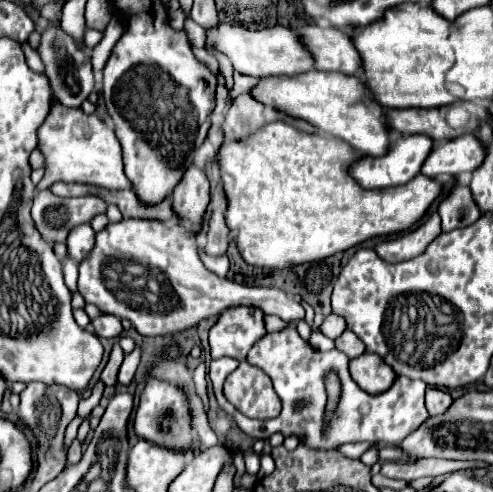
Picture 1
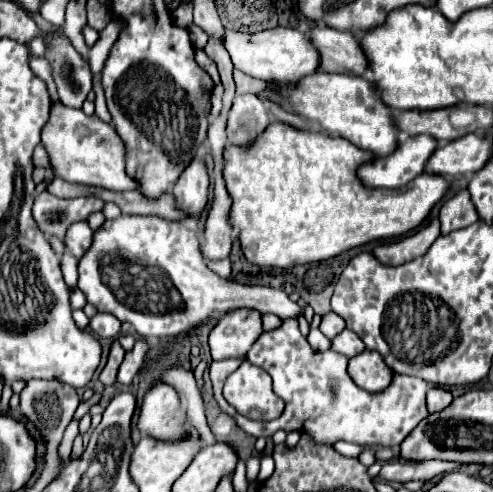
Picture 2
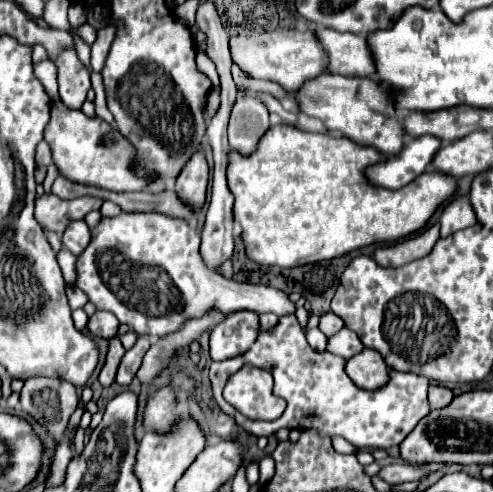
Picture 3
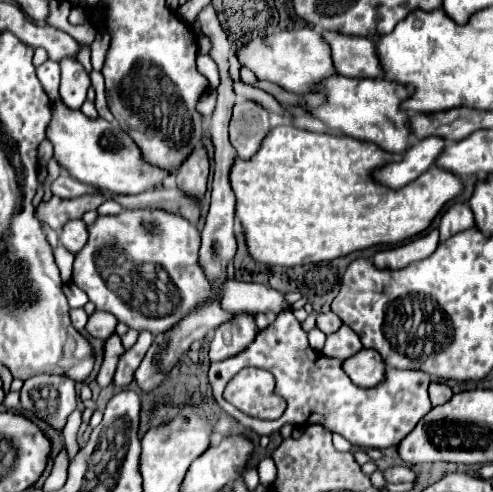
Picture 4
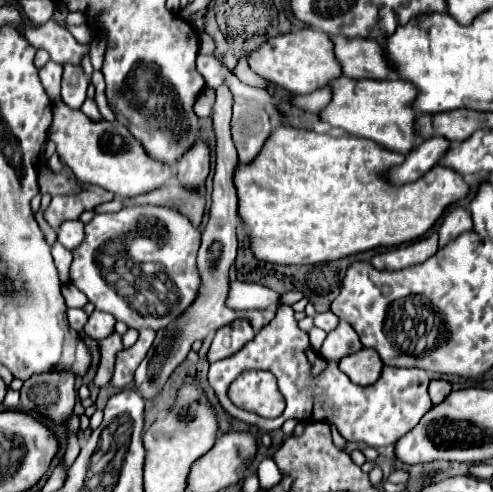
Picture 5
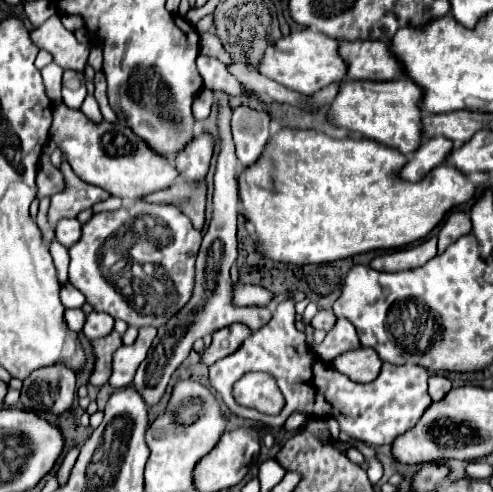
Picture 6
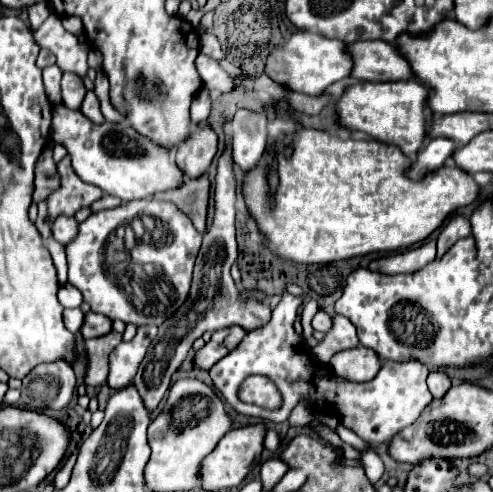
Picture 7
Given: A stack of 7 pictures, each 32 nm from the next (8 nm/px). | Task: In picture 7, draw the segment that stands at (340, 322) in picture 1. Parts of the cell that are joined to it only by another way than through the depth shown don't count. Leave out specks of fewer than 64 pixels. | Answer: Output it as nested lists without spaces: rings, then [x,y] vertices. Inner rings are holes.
[[[318,312],[316,316],[314,316],[314,320],[312,320],[312,328],[314,330],[320,330],[320,332],[328,332],[330,328],[332,328],[332,318],[330,318],[330,314],[326,314],[326,312]]]

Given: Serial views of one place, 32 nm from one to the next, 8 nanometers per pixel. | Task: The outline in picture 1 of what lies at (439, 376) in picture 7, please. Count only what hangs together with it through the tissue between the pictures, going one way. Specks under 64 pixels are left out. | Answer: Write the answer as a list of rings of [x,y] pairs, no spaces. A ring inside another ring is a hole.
[[[428,388],[426,392],[426,408],[430,412],[430,416],[438,416],[438,414],[444,414],[450,404],[452,404],[452,396],[446,394],[444,390],[438,390],[438,388]]]

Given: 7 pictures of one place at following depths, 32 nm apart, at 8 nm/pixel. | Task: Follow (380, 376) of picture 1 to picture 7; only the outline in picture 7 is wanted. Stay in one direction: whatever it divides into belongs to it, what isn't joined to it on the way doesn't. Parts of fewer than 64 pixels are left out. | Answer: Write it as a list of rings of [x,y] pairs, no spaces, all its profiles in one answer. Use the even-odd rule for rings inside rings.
[[[358,346],[332,356],[330,368],[352,382],[370,382],[380,370],[380,358],[374,350]]]

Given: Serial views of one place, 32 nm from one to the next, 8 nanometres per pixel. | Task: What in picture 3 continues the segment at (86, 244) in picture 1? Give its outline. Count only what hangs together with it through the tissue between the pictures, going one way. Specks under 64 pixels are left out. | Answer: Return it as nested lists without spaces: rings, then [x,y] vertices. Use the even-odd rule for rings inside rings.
[[[78,220],[76,224],[68,226],[68,232],[62,236],[62,244],[66,250],[70,250],[74,256],[80,256],[84,248],[90,244],[90,228],[84,220]]]

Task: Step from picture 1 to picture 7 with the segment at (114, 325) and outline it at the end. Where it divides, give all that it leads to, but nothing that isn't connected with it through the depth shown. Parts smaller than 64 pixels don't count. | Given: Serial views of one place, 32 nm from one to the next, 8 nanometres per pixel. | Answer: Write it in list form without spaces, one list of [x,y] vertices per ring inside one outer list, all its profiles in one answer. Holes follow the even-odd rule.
[[[88,312],[86,318],[84,318],[84,324],[82,324],[80,332],[88,340],[88,338],[106,336],[110,330],[112,330],[112,320],[108,316],[98,314],[98,312]]]

